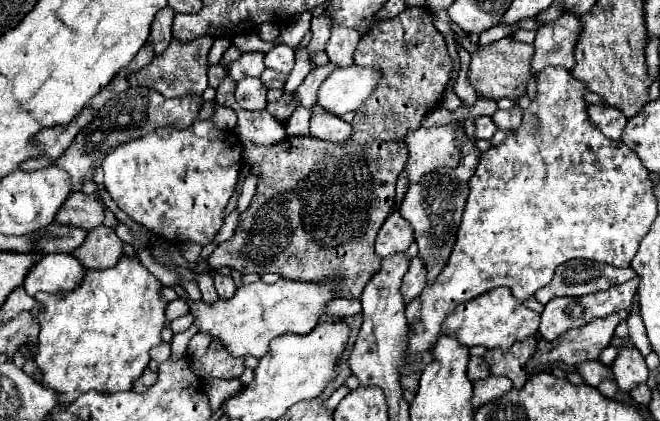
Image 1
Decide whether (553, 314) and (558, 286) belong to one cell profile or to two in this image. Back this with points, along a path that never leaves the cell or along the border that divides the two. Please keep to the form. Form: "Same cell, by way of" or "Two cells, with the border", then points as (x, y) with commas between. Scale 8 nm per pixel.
Two cells, with the border (545, 305), (553, 298), (578, 298), (594, 294), (598, 291), (608, 290), (610, 287), (624, 284), (637, 277)

